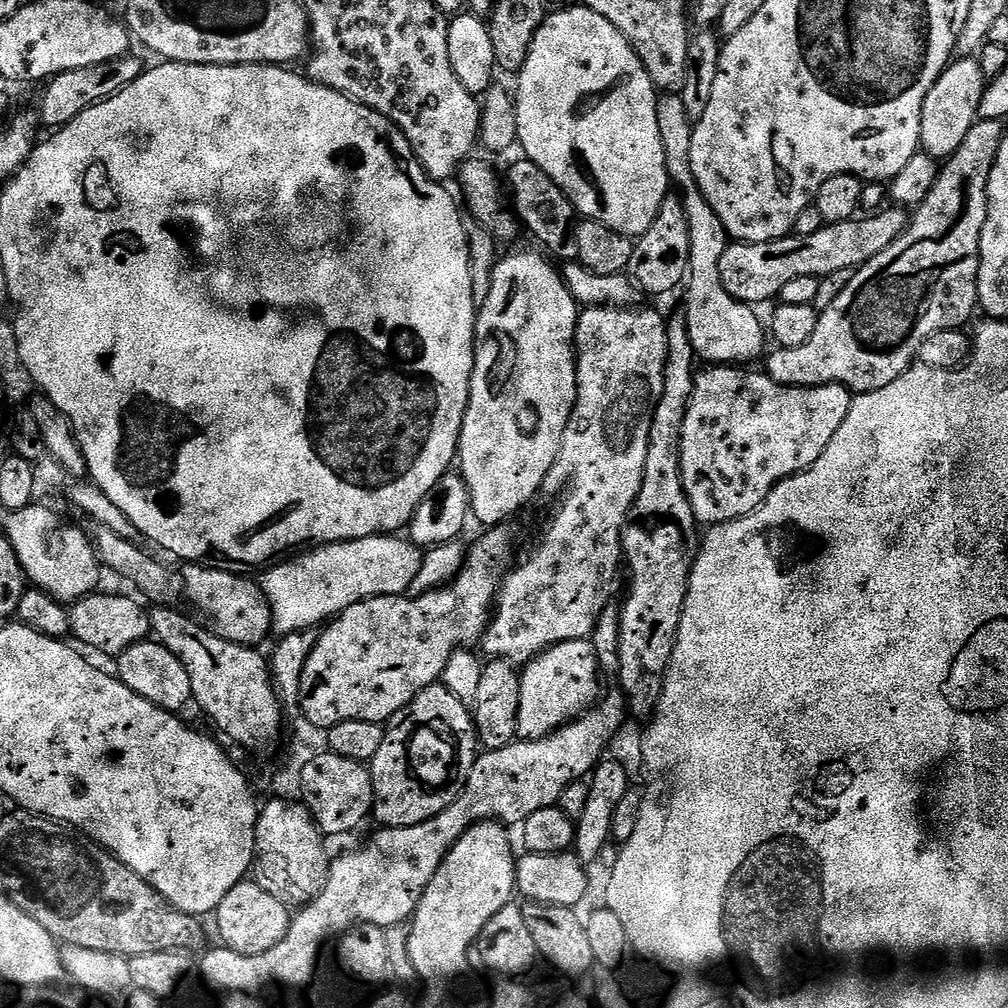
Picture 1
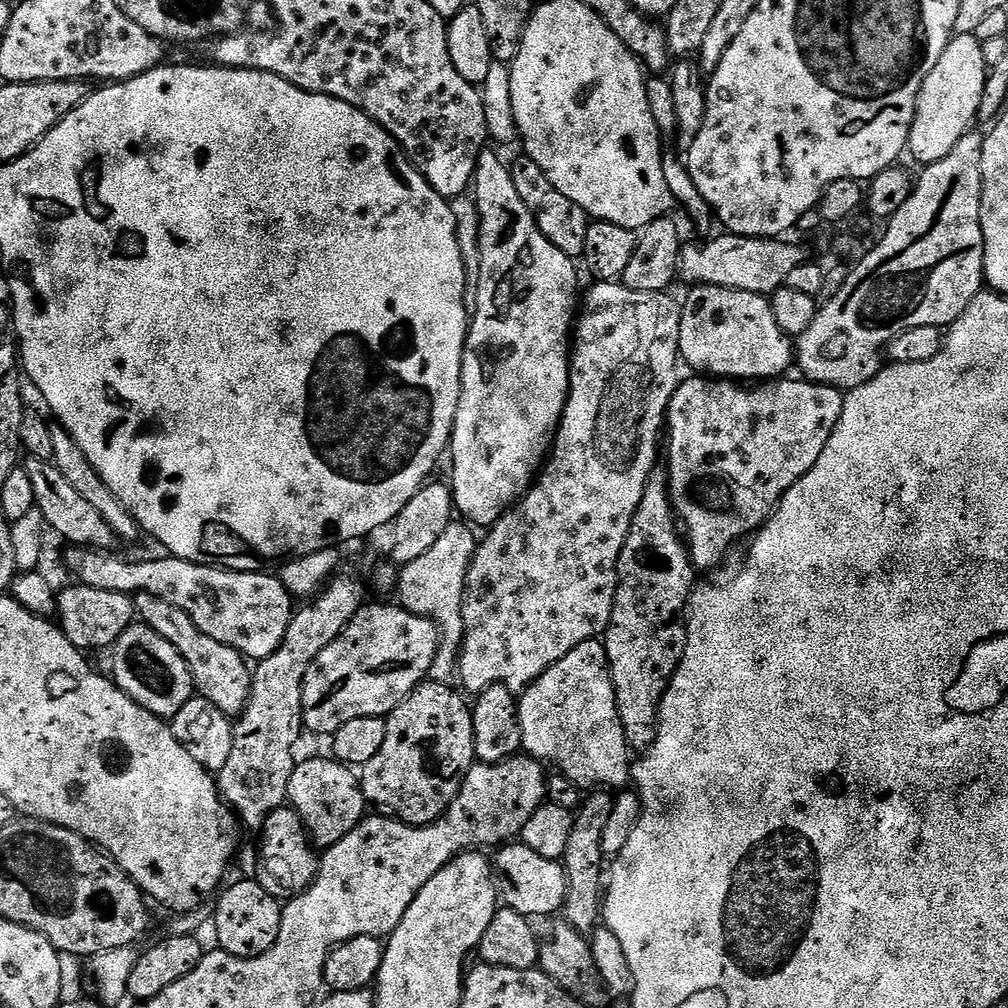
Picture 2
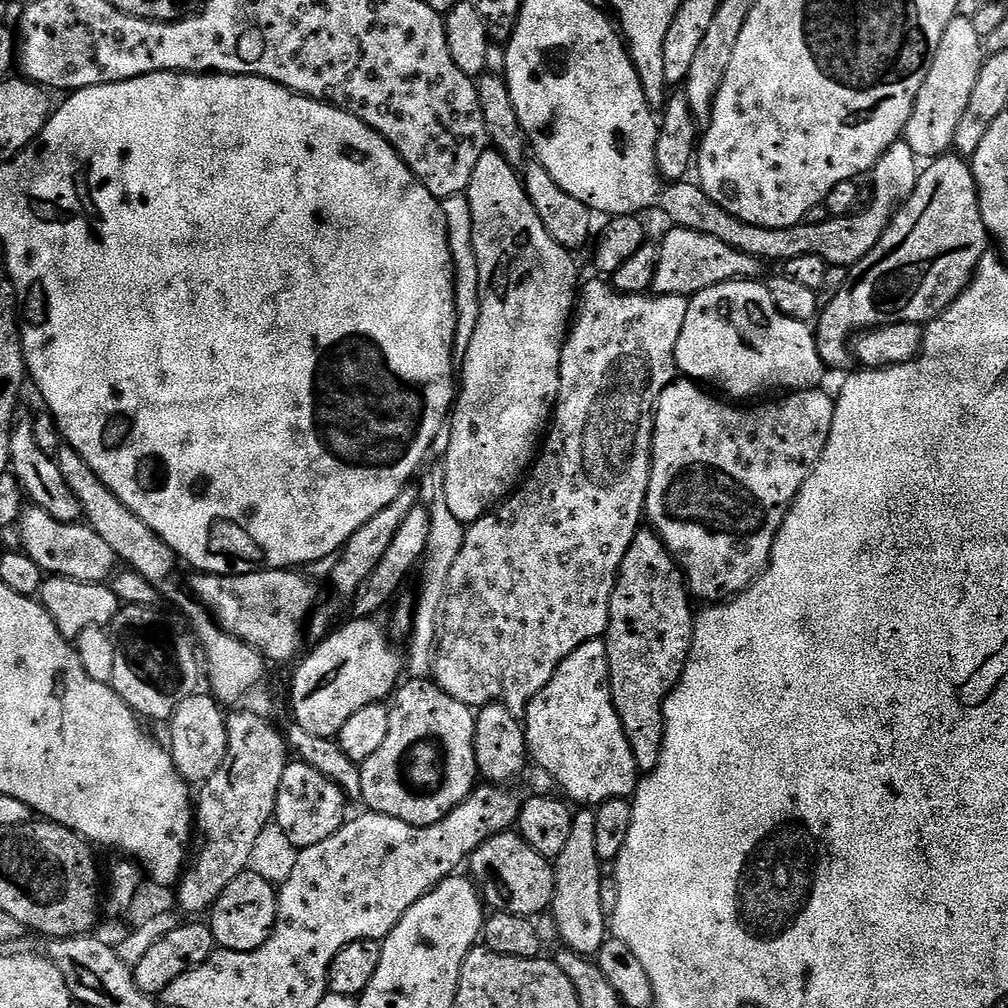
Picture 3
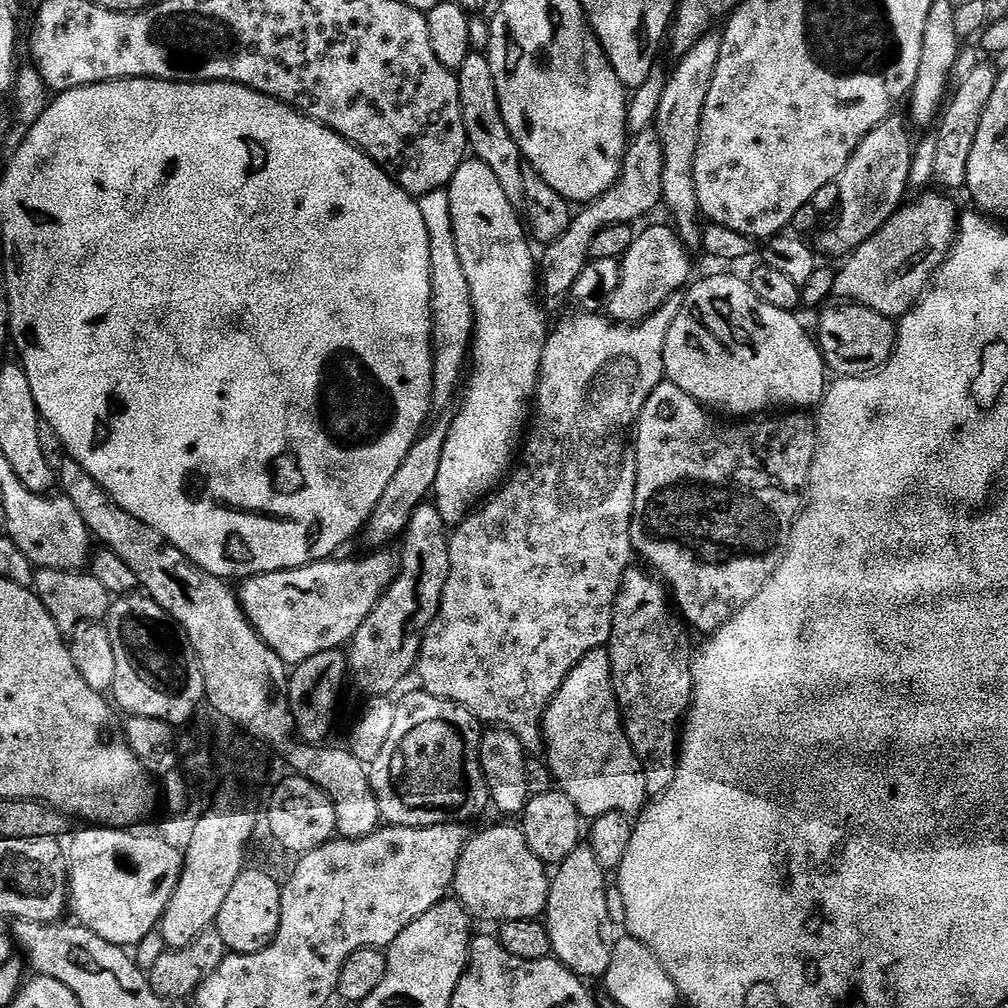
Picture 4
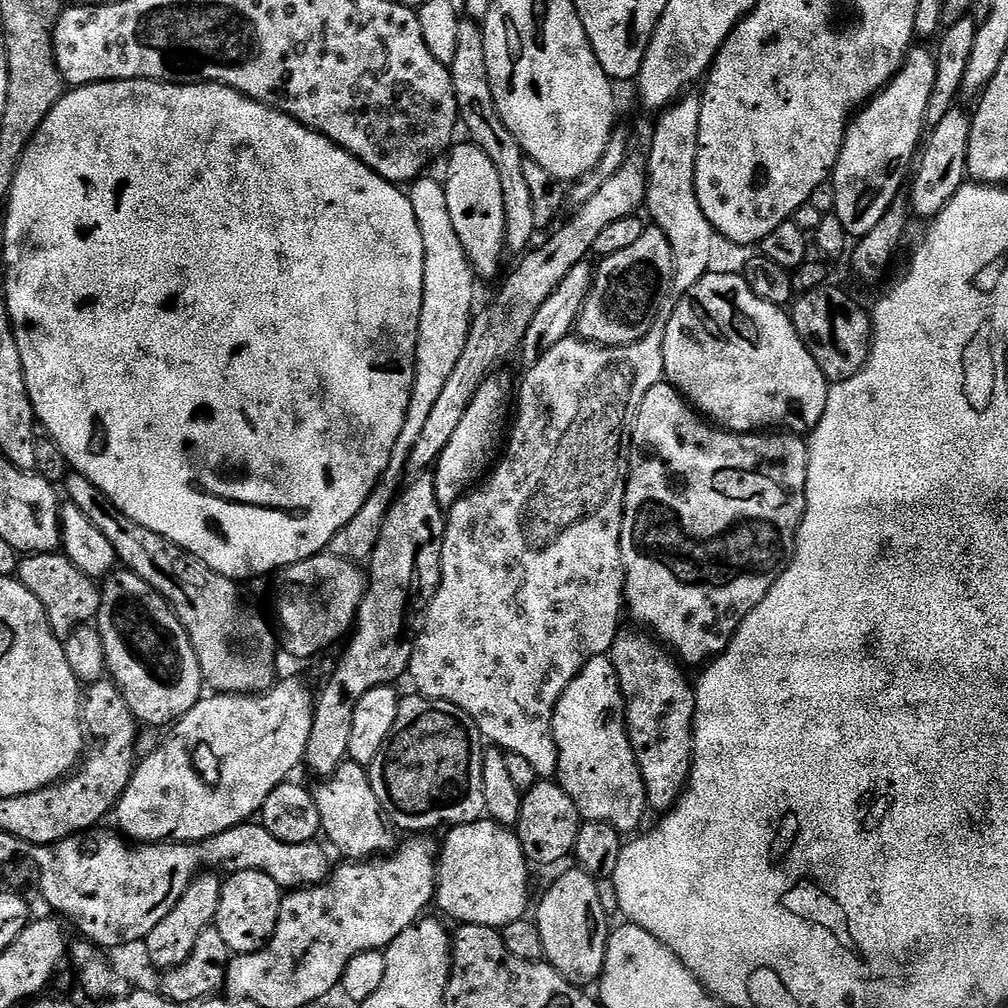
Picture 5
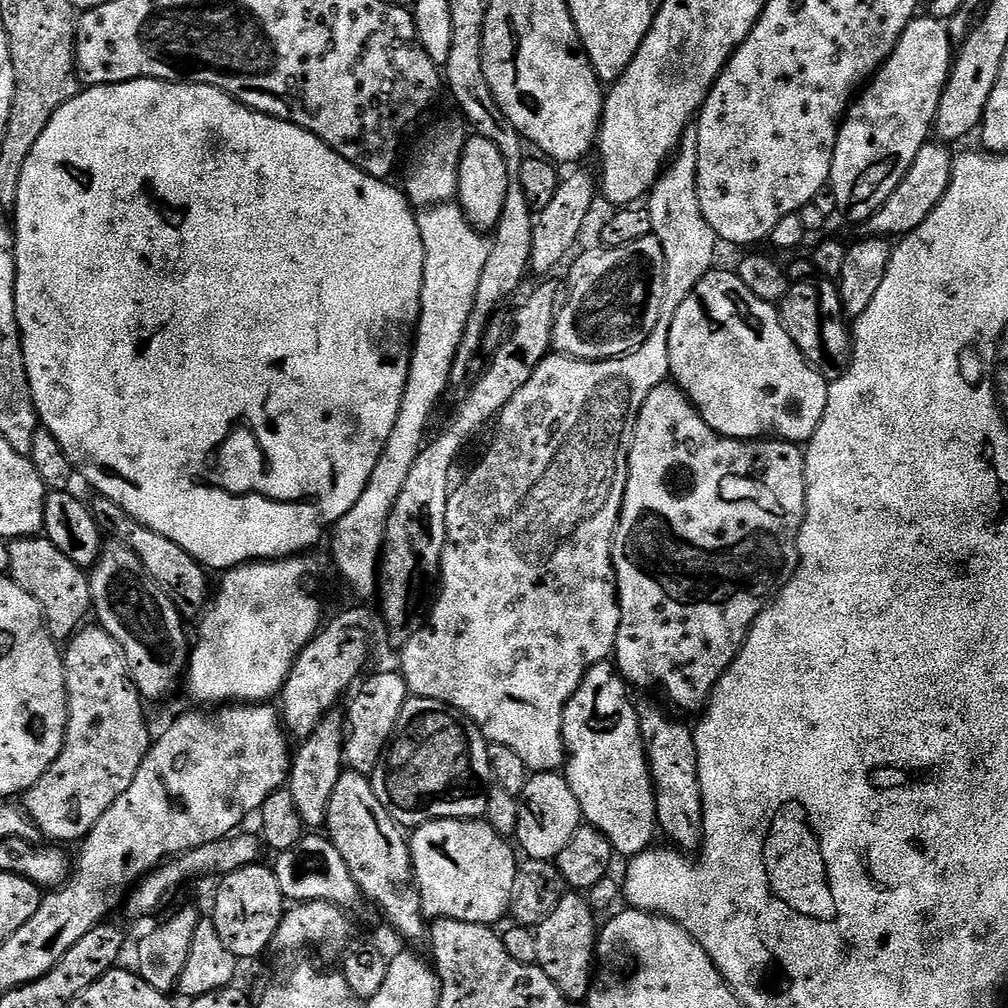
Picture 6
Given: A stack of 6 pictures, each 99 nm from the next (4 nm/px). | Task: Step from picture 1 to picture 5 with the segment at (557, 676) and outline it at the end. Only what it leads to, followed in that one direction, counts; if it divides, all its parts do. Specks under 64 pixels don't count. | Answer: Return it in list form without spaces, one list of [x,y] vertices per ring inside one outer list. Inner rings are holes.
[[[607,655],[595,656],[582,671],[573,678],[570,686],[557,702],[552,719],[552,733],[558,750],[558,770],[555,779],[560,788],[570,794],[574,806],[584,820],[593,820],[614,826],[622,834],[632,834],[649,811],[646,790],[634,750],[630,746],[628,725],[624,723],[624,695],[618,682],[611,659]]]

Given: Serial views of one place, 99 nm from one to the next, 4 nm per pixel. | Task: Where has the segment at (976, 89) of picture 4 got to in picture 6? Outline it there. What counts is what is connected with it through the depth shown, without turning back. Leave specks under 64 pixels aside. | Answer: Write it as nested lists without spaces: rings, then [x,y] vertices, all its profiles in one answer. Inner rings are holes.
[[[929,142],[918,150],[914,162],[908,167],[902,183],[886,198],[886,202],[870,219],[863,221],[867,235],[872,238],[903,238],[909,236],[928,217],[948,189],[952,174],[953,153],[948,153],[943,143]]]

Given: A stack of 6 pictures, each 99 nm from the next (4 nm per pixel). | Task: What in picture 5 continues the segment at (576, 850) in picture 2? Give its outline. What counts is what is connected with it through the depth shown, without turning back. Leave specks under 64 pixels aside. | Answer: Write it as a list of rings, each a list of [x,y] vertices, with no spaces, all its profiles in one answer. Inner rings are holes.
[[[578,866],[564,872],[544,892],[540,905],[535,905],[534,919],[542,934],[544,960],[578,988],[595,985],[604,969],[606,946],[610,943],[610,923],[604,913],[601,885]]]

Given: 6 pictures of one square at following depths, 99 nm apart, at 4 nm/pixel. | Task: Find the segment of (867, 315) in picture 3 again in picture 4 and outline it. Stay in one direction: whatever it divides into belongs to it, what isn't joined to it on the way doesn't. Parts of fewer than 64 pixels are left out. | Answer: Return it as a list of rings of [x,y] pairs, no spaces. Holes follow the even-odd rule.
[[[930,191],[917,195],[920,197],[913,204],[905,203],[876,235],[841,263],[845,264],[836,272],[835,290],[841,301],[861,304],[889,318],[905,316],[916,305],[958,235],[958,211],[948,197],[951,195]]]

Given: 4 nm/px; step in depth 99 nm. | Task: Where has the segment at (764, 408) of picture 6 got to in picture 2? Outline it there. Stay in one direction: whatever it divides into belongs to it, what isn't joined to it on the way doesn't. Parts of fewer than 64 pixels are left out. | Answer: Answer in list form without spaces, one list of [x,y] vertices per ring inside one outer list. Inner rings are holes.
[[[702,284],[691,289],[684,300],[684,312],[680,317],[680,354],[683,363],[696,368],[697,373],[712,378],[731,378],[736,382],[764,382],[769,378],[780,378],[794,364],[794,344],[774,322],[774,310],[765,306],[765,297],[753,292],[739,292],[733,288],[719,288],[713,284]]]

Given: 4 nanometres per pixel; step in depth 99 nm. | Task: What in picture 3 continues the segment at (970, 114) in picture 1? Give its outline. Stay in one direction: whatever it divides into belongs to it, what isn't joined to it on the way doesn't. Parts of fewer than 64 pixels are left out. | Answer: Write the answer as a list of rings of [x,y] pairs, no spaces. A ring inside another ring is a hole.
[[[953,16],[931,49],[930,59],[916,89],[912,113],[902,133],[903,143],[908,144],[918,158],[939,158],[949,151],[952,131],[956,129],[964,104],[972,92],[981,63],[982,37],[974,30],[969,17]]]

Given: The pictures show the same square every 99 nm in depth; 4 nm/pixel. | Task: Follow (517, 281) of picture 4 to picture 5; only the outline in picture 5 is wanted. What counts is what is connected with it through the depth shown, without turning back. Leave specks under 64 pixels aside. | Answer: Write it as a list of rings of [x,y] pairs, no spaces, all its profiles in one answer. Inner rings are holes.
[[[457,143],[446,156],[448,180],[445,179],[443,185],[450,219],[477,277],[496,276],[500,272],[500,259],[506,256],[506,210],[502,206],[502,182],[498,178],[498,170],[494,170],[494,162],[490,162],[477,145],[463,143]],[[493,374],[482,382],[478,394],[474,394],[474,402],[470,402],[470,410],[466,410],[458,430],[454,430],[450,442],[446,442],[446,450],[442,450],[442,454],[435,462],[436,493],[441,508],[445,510],[451,508],[455,500],[460,499],[485,475],[486,469],[493,463],[501,447],[502,437],[510,420],[510,400],[508,404],[507,382],[499,380],[498,377],[499,375]]]

